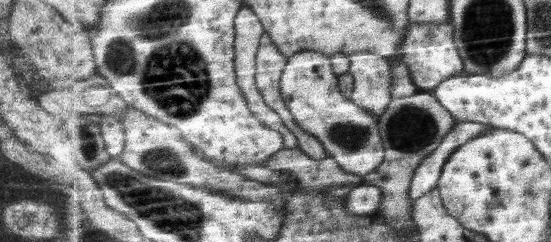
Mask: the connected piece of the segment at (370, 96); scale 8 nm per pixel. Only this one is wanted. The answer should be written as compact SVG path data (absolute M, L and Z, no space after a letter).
M371 51L351 53L349 58L349 72L356 78L352 101L380 120L394 99L393 66L383 55Z

